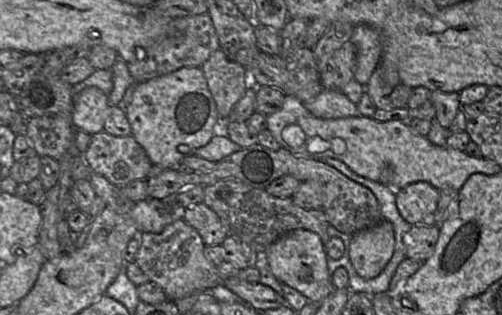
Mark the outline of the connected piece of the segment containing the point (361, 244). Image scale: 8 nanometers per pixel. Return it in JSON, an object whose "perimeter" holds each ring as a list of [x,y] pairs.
{"perimeter":[[[383,219],[377,225],[352,235],[350,260],[356,272],[364,279],[378,276],[393,256],[394,228]]]}

